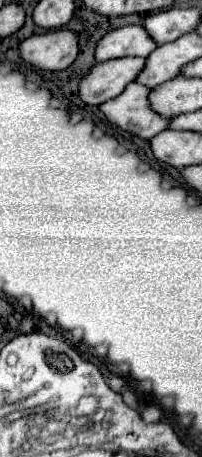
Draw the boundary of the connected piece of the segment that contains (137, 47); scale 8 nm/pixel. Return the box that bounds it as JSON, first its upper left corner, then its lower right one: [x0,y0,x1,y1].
[95,25,155,61]

